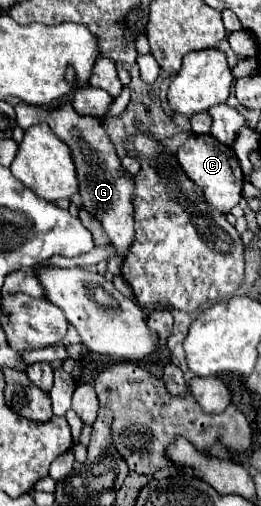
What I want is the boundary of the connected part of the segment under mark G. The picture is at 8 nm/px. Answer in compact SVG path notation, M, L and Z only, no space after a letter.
M70 103L62 105L60 109L44 111L44 113L20 113L20 107L16 107L16 121L22 129L28 129L30 125L36 125L40 121L46 121L50 123L52 131L72 149L74 165L80 179L82 207L100 219L104 231L108 233L110 243L118 249L118 255L124 257L128 251L128 245L132 245L132 203L130 203L132 179L120 179L116 175L116 167L120 167L120 159L116 157L114 145L110 137L106 135L104 125L96 117L76 115Z

